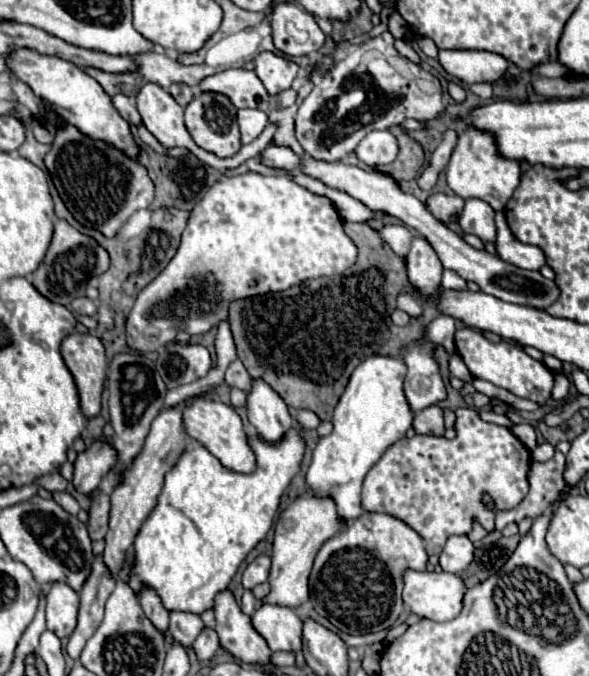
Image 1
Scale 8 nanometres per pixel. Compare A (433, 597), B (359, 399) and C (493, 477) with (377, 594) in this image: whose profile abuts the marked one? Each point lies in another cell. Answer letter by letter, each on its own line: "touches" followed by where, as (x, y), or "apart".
A: touches (402, 583)
B: touches (354, 518)
C: touches (405, 524)

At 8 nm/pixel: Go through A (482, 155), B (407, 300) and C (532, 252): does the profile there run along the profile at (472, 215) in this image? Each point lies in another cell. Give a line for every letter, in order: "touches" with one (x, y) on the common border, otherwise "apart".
A: touches (482, 200)
B: apart
C: touches (496, 227)

